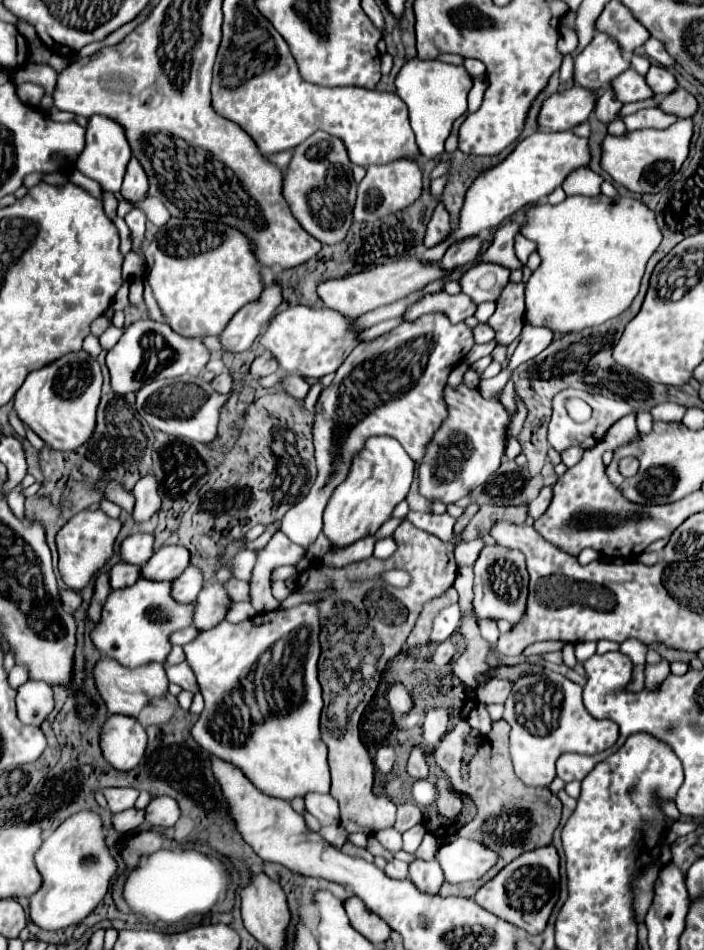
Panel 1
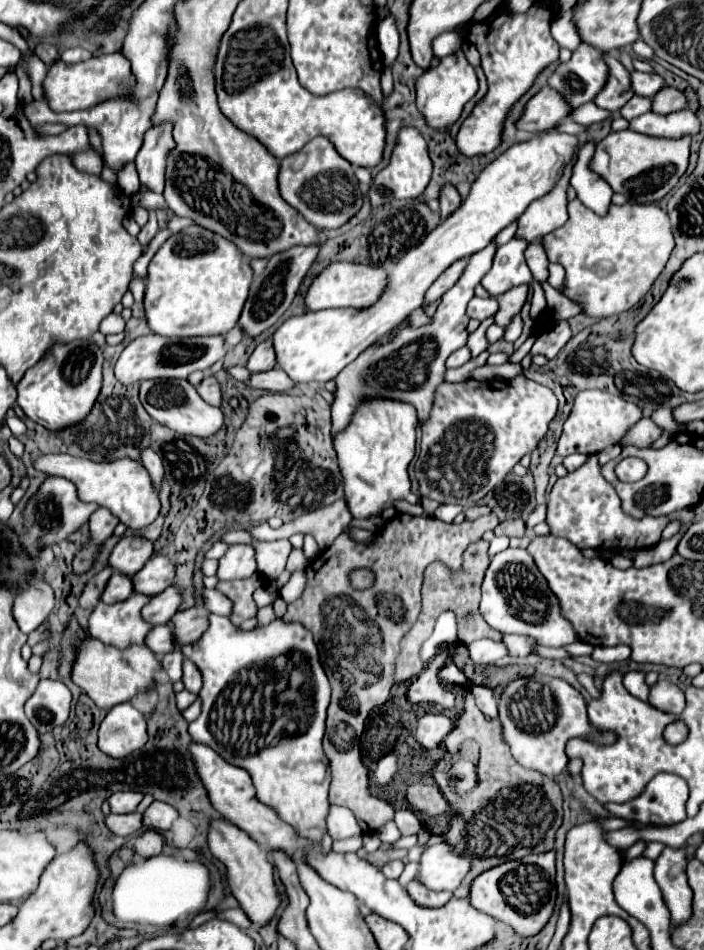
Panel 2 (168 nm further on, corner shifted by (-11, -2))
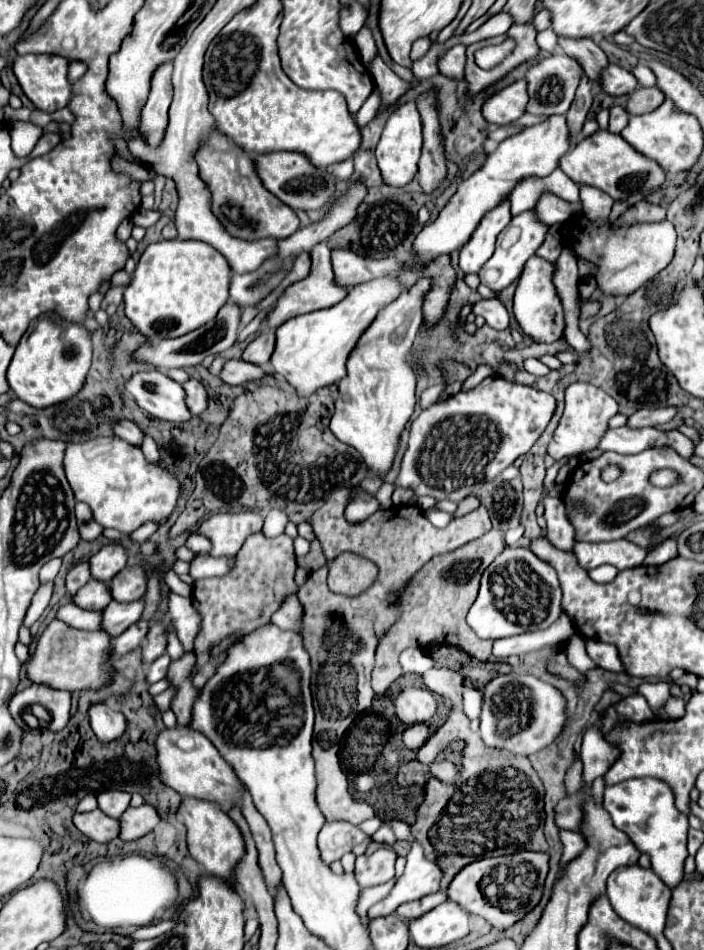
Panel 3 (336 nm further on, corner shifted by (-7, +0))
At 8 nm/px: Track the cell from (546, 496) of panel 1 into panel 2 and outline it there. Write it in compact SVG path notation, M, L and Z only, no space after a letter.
M538 505L538 507L532 511L532 515L526 519L526 529L532 531L532 527L538 525L538 523L542 523L544 519L546 519L546 505Z

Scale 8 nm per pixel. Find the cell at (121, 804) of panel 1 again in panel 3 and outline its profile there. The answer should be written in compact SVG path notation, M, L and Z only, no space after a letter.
M104 791L98 795L98 807L110 815L110 817L120 817L130 803L130 793L126 791Z

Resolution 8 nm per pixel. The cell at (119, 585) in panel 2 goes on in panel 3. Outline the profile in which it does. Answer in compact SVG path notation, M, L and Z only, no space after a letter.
M92 579L90 583L86 583L74 597L72 601L82 607L82 609L90 609L90 611L102 611L110 601L112 601L112 593L108 589L106 583Z

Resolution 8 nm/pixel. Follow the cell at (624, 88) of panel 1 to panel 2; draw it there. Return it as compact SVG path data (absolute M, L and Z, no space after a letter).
M634 95L634 97L620 109L620 115L622 115L626 121L630 121L630 119L634 119L634 117L646 113L646 111L650 111L650 99L648 99L648 97L638 97L638 95Z

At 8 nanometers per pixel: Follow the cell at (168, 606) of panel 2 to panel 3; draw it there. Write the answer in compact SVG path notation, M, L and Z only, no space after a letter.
M138 599L134 603L118 603L112 601L102 613L102 629L108 631L110 635L120 635L124 633L130 625L134 625L136 621L140 621L142 611L146 607L144 599Z

